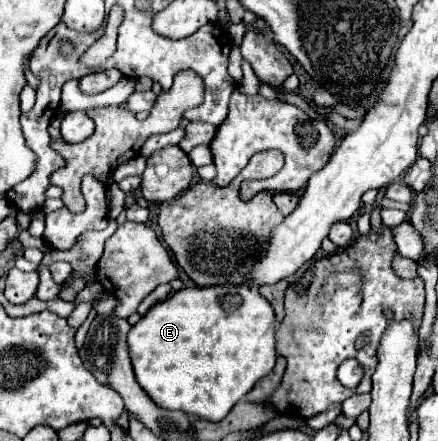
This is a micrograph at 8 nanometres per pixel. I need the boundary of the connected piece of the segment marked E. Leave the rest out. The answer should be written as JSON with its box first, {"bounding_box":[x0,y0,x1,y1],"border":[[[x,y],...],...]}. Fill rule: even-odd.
{"bounding_box":[127,285,275,421],"border":[[[245,285],[185,287],[153,305],[141,321],[131,327],[127,343],[131,365],[141,389],[163,409],[179,409],[191,417],[221,421],[253,385],[275,365],[275,313],[265,297]]]}

